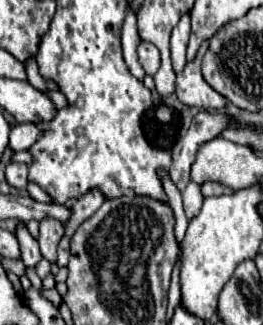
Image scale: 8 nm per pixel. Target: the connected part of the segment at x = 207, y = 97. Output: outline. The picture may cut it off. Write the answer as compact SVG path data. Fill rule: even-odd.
M203 41L193 61L185 65L185 69L177 75L175 93L181 103L187 107L197 107L205 111L217 111L225 107L227 99L219 95L213 87L207 85L207 81L201 75L202 58L209 47L209 41Z

